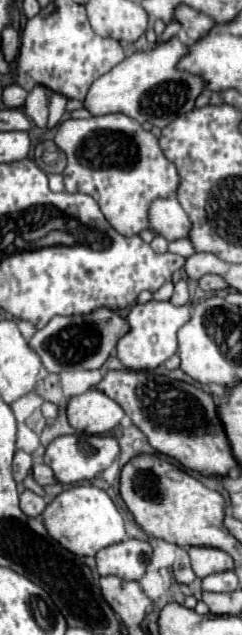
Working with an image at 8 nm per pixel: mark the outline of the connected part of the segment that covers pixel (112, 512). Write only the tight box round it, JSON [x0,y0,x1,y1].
[43,484,127,556]

